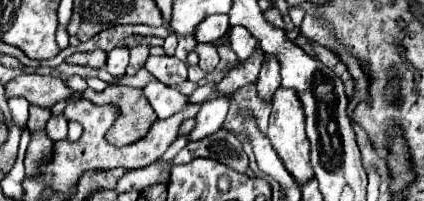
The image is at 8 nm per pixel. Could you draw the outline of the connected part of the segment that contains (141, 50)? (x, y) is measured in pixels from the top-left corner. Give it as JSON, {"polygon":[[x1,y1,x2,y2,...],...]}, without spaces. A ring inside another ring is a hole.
{"polygon":[[135,46,129,52,131,52,131,62,129,62,127,74,133,76,133,74,137,74,145,66,145,60,149,58,149,48,147,46]]}

